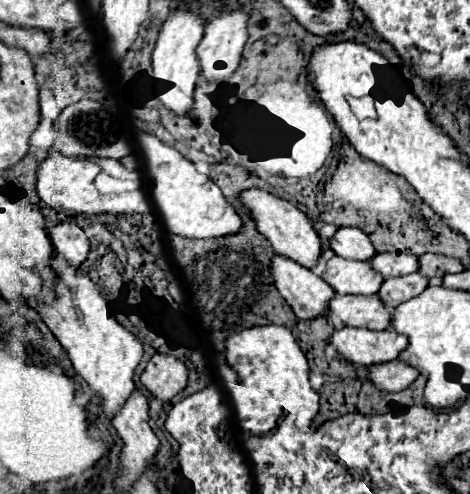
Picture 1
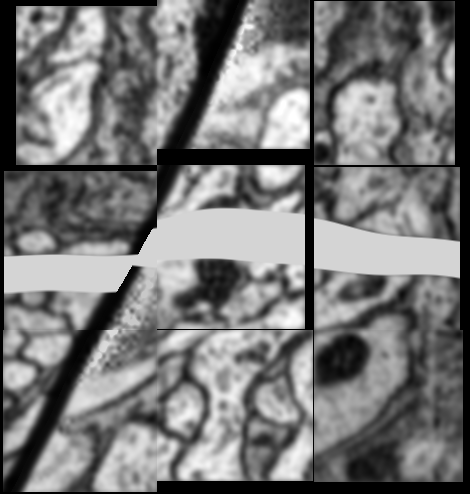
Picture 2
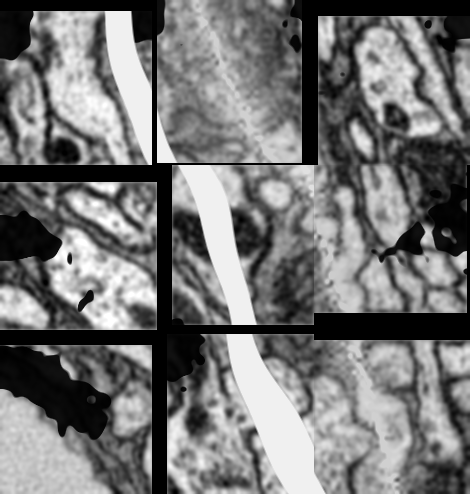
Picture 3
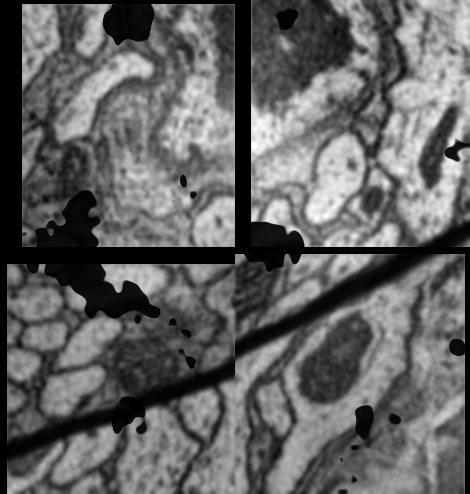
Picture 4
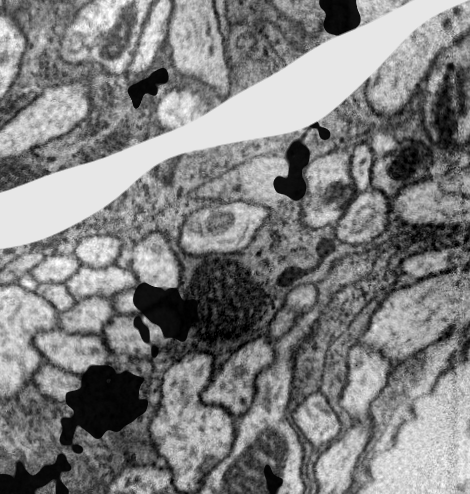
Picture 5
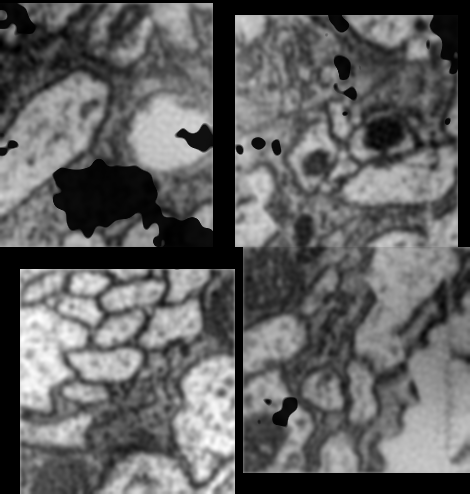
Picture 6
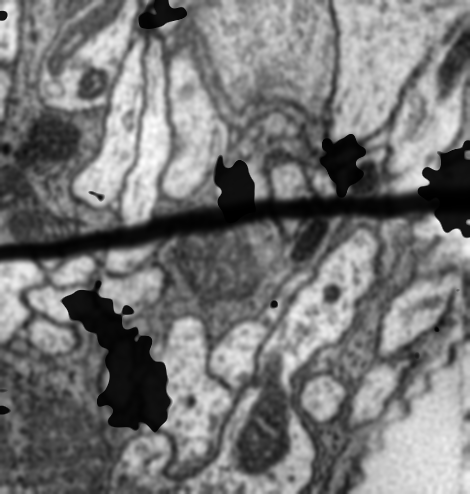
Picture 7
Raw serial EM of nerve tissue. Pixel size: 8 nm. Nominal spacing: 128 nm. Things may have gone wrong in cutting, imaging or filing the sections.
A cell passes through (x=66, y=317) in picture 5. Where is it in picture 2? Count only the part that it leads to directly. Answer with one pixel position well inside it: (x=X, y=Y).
(x=51, y=352)

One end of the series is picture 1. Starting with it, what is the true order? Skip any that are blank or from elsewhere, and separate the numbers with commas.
1, 6, 5, 7, 3, 4, 2

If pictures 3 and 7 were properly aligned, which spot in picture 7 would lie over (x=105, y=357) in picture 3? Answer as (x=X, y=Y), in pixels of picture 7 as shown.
(x=349, y=353)

